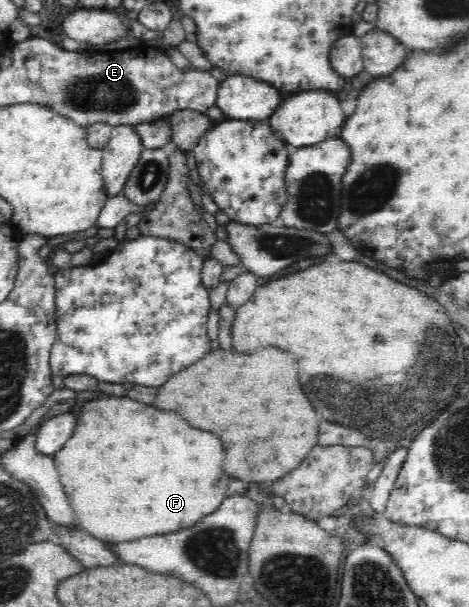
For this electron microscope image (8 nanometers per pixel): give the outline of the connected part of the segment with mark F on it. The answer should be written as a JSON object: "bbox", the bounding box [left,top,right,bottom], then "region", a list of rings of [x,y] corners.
{"bbox":[53,395,228,544],"region":[[[100,395],[86,403],[74,435],[53,456],[53,461],[76,523],[92,537],[110,544],[186,529],[214,513],[228,487],[228,479],[222,473],[224,449],[216,435],[190,427],[172,411],[164,413],[128,397]]]}

